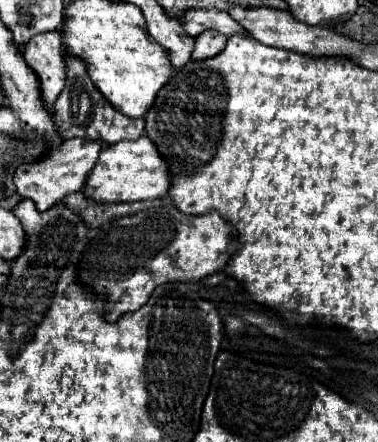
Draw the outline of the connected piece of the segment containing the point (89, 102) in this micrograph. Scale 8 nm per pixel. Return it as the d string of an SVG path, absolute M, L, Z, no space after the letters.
M65 55L65 63L67 63L67 83L65 83L65 91L59 95L57 103L53 105L51 113L53 113L53 123L57 133L63 139L89 139L89 141L99 141L103 145L113 145L121 139L139 139L145 133L145 121L143 119L131 119L121 115L95 87L93 81L89 79L89 75L85 75L85 63L81 63L79 59L69 59Z

